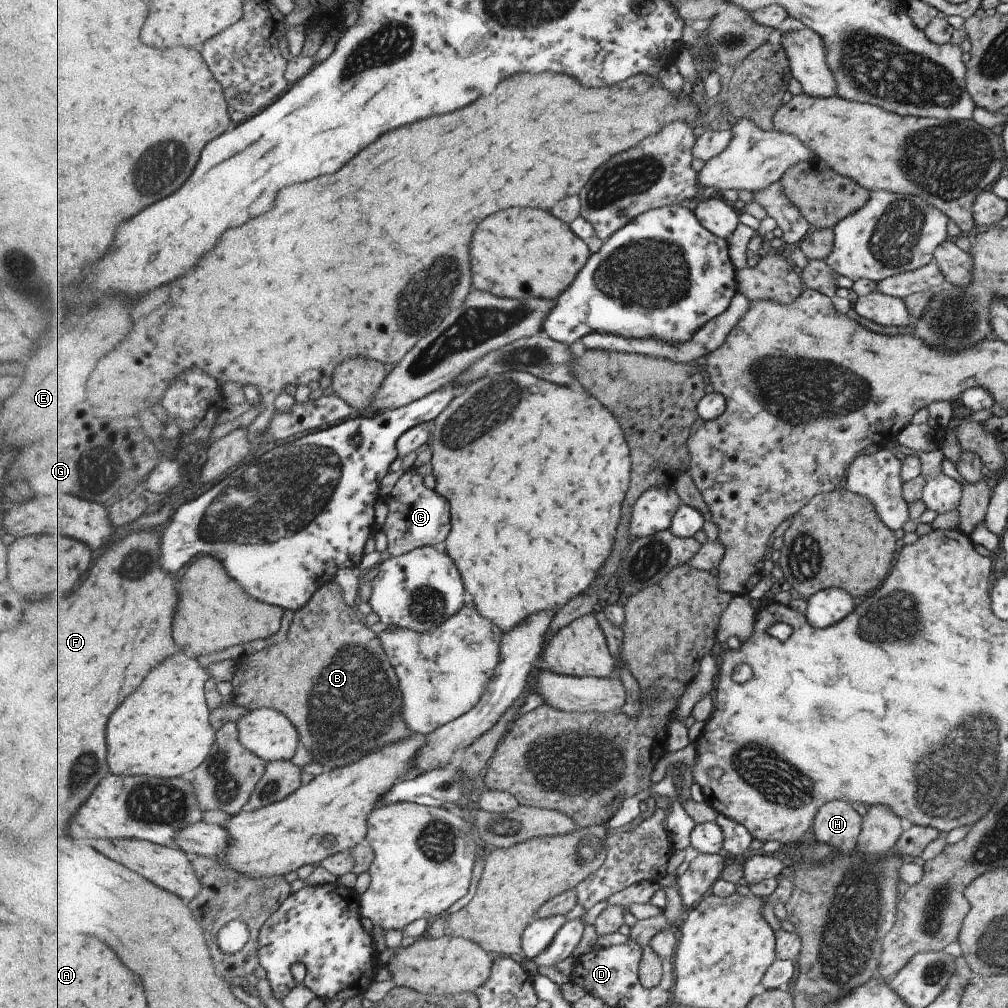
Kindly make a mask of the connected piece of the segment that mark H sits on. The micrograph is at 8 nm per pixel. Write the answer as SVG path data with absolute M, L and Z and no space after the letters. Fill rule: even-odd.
M831 800L823 804L815 815L811 836L815 842L831 846L839 855L855 850L861 834L862 817L852 808L849 801Z

